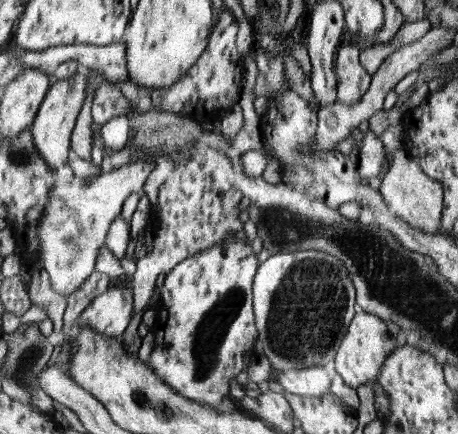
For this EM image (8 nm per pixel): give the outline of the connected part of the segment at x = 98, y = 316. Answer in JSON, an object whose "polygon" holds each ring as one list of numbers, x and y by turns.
{"polygon":[[127,287,109,288,83,310,78,329,89,326,106,336,121,337,134,316,133,294]]}

